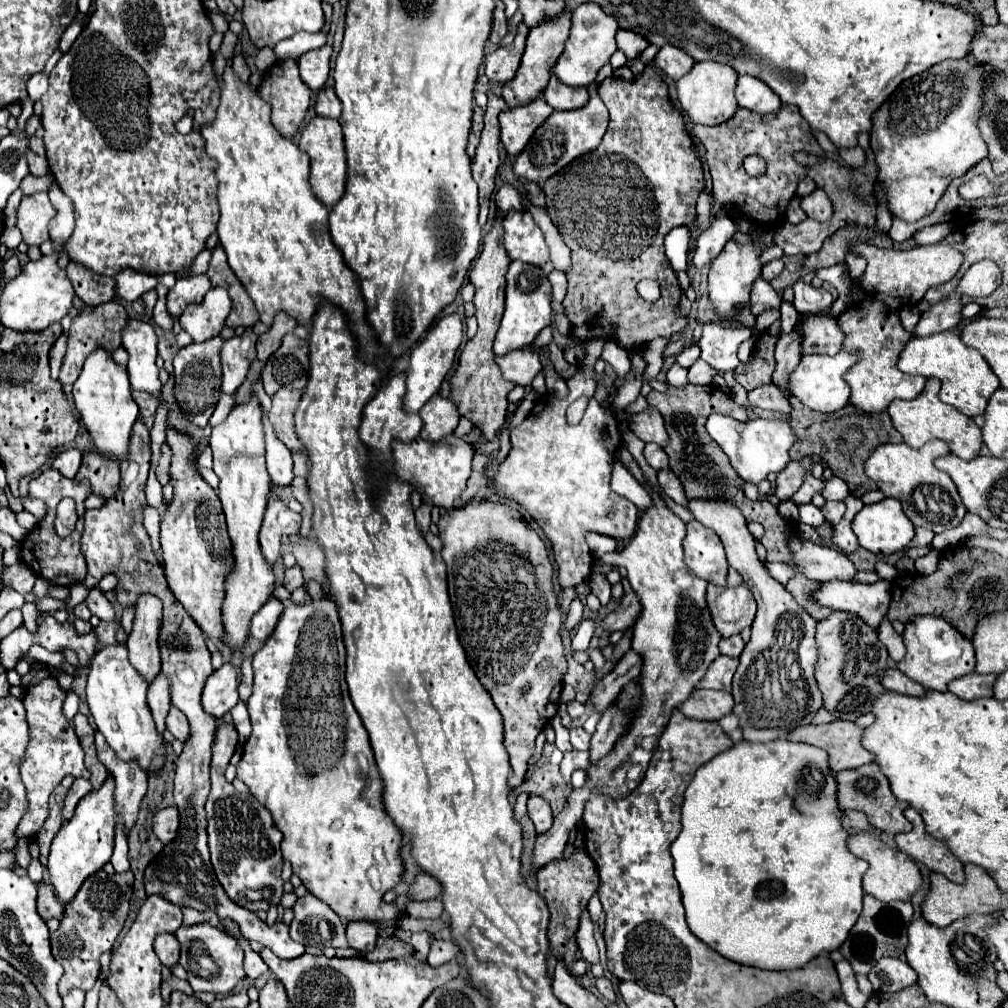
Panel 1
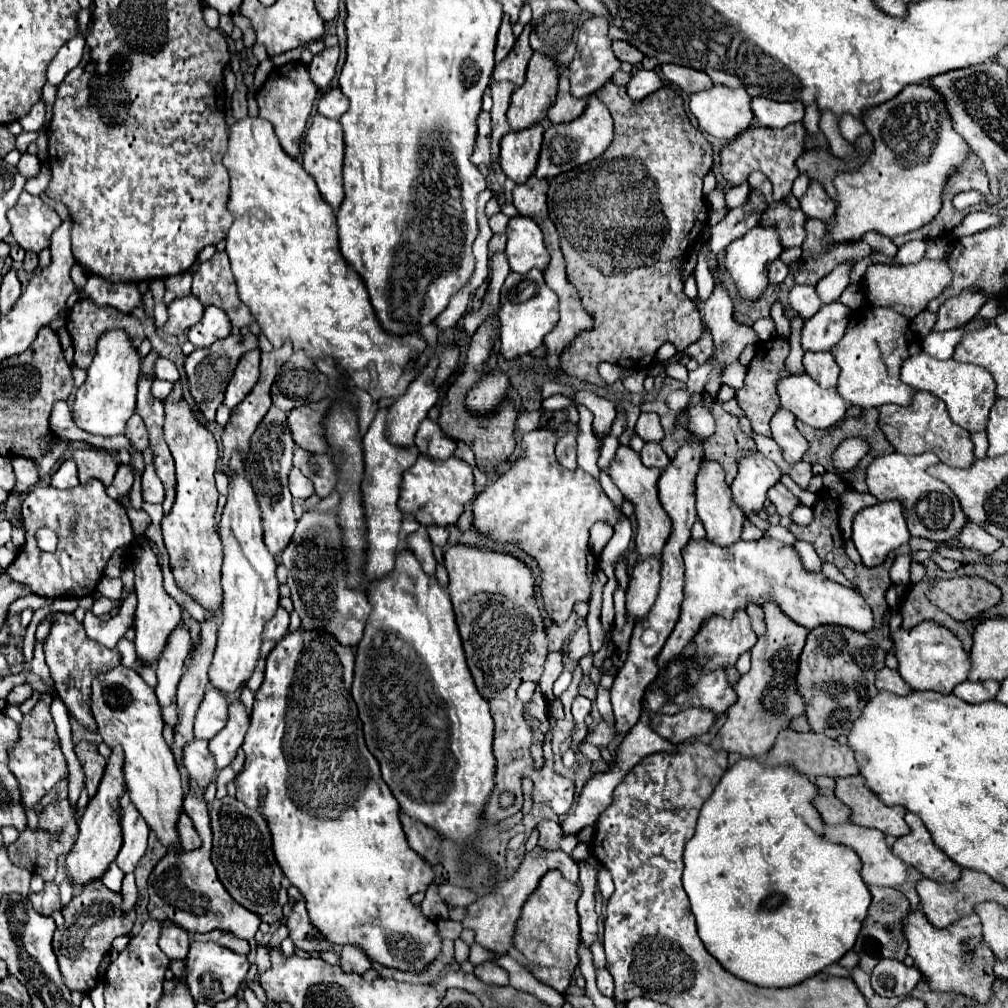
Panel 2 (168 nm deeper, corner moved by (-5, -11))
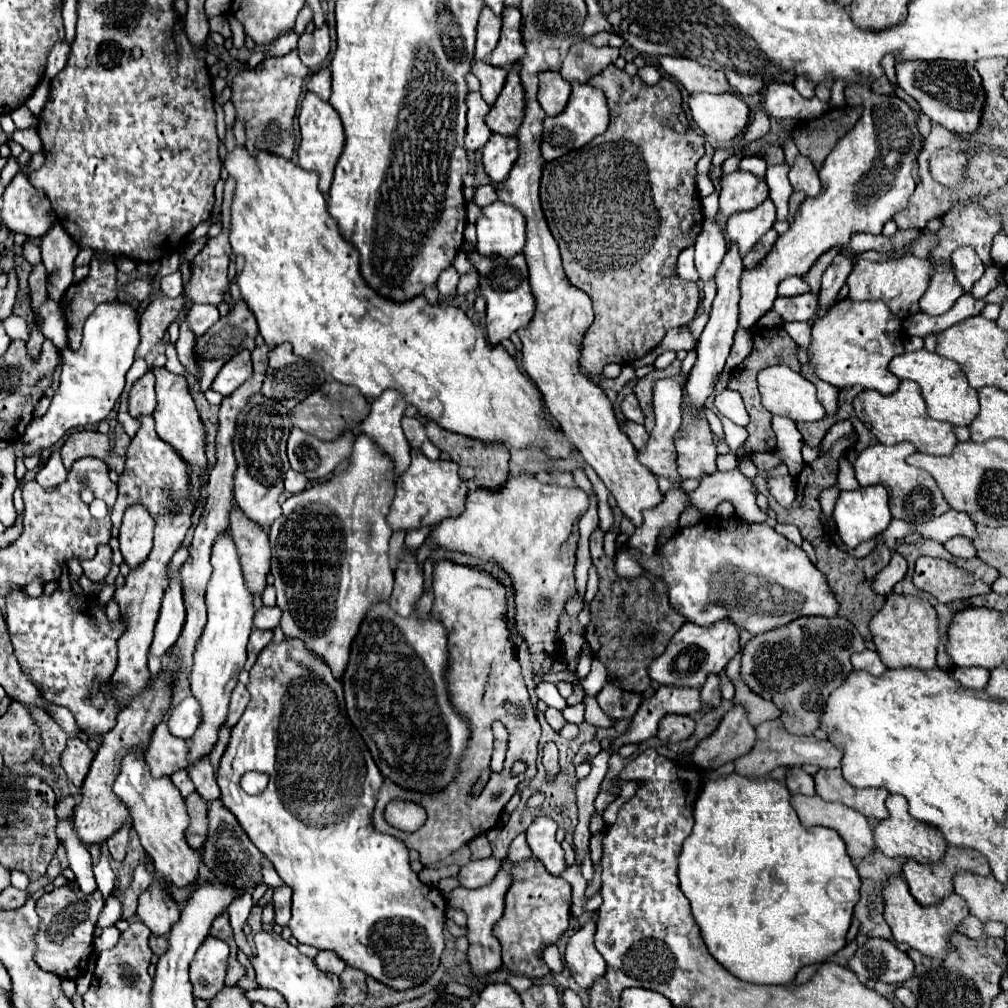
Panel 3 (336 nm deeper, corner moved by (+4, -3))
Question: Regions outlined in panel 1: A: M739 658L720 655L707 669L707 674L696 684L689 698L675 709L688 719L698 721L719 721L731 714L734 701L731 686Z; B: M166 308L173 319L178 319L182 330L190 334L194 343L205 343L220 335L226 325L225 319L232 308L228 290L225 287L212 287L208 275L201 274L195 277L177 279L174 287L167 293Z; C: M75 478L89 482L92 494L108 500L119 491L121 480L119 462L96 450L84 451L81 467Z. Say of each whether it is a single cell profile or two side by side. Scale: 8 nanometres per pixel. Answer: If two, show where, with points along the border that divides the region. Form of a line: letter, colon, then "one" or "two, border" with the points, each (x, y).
A: two, border (695, 689), (712, 688), (730, 692)
B: two, border (211, 286), (201, 300), (191, 303), (178, 319)
C: one

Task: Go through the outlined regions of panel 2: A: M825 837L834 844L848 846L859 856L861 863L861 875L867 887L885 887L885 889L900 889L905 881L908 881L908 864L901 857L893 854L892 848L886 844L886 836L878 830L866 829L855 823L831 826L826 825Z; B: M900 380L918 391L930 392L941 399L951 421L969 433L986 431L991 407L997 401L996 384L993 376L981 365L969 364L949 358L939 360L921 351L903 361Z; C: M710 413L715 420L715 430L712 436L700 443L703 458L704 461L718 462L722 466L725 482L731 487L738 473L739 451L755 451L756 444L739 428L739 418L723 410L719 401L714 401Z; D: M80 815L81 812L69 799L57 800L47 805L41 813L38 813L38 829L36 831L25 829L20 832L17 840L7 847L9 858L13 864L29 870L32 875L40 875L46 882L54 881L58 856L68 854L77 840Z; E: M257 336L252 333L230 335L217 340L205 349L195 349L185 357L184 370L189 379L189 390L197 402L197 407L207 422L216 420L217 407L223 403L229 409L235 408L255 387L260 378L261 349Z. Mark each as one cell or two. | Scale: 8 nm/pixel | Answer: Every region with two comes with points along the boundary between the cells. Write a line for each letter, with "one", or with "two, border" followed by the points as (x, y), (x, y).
A: one
B: one
C: one
D: one
E: two, border (258, 347), (249, 349), (238, 360), (226, 385), (222, 402)

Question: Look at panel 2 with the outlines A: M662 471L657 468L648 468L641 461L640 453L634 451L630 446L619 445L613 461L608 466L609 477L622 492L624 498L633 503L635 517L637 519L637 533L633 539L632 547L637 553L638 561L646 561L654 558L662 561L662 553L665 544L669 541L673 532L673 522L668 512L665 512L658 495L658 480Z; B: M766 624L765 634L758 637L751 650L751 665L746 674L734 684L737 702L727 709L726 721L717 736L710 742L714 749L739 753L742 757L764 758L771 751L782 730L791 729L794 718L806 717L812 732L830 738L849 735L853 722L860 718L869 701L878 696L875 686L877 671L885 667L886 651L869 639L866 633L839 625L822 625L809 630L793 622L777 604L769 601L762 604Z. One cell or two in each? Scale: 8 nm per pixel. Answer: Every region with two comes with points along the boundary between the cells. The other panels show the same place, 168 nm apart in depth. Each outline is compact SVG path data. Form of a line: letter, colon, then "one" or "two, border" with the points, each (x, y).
A: one
B: two, border (810, 631), (799, 656), (799, 669), (796, 672), (796, 687), (804, 697), (805, 715)

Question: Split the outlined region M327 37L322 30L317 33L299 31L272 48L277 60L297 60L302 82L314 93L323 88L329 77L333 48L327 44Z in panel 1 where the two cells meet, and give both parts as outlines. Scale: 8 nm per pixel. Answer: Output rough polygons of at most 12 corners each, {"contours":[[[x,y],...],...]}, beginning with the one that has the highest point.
{"contours":[[[299,31],[278,42],[277,60],[297,60],[327,45],[327,33]],[[327,44],[297,59],[300,78],[314,93],[327,82]]]}

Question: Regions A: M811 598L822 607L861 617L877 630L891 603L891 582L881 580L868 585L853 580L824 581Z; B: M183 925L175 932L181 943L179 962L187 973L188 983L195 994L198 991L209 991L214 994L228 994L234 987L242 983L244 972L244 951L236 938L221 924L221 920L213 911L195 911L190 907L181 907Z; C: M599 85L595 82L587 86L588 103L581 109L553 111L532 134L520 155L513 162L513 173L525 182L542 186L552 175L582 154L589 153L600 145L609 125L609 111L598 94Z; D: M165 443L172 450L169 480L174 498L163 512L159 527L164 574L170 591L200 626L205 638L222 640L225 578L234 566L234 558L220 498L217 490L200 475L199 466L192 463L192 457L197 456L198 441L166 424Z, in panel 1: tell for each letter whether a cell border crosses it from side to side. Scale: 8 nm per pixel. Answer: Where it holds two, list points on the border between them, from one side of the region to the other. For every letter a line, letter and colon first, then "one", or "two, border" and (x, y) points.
A: one
B: two, border (183, 924), (207, 922), (231, 935)
C: one
D: one

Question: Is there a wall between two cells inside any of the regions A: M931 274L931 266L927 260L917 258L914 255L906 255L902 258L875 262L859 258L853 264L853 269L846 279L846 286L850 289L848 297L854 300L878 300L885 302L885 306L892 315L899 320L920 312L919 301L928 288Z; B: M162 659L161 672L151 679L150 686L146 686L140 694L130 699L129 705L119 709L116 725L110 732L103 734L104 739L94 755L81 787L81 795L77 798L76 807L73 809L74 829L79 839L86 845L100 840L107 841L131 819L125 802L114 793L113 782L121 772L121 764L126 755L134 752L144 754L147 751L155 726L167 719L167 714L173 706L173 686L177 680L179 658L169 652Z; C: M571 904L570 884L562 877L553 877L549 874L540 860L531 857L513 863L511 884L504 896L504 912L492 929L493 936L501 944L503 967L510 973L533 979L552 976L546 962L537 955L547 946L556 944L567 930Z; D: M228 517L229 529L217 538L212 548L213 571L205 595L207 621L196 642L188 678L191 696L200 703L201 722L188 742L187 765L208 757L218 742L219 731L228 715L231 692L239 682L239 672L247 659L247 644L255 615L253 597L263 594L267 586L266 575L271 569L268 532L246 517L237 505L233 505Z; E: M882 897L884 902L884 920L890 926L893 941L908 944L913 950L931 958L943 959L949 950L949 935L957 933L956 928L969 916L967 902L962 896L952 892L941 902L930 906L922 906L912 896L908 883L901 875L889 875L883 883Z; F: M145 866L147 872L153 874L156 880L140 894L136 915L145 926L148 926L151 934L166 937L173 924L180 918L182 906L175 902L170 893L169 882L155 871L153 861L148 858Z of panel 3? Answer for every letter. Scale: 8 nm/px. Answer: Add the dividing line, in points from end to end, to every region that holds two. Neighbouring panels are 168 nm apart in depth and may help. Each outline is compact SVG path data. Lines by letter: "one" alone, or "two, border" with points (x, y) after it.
A: one
B: one
C: one
D: two, border (229, 529), (242, 571), (243, 582), (252, 597)
E: one
F: one

